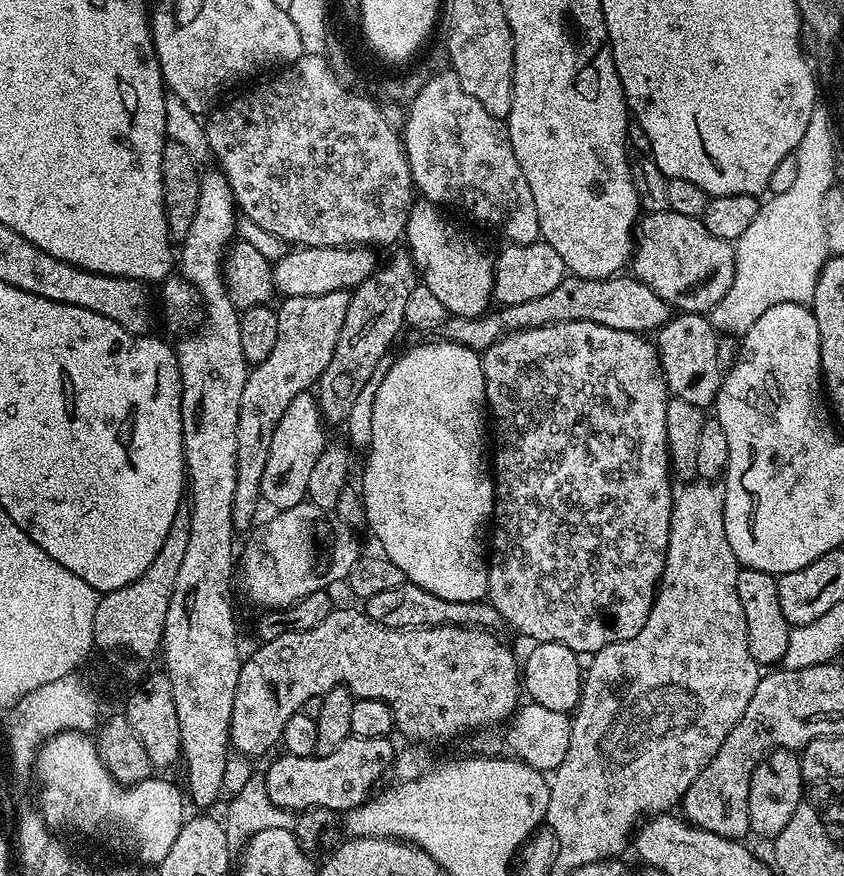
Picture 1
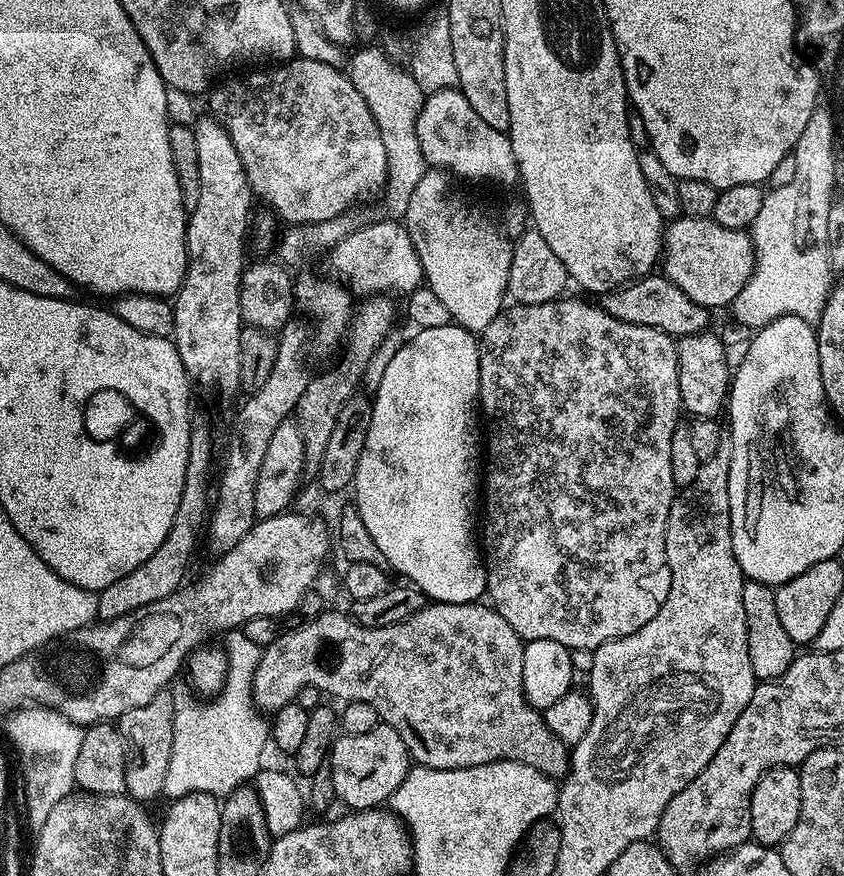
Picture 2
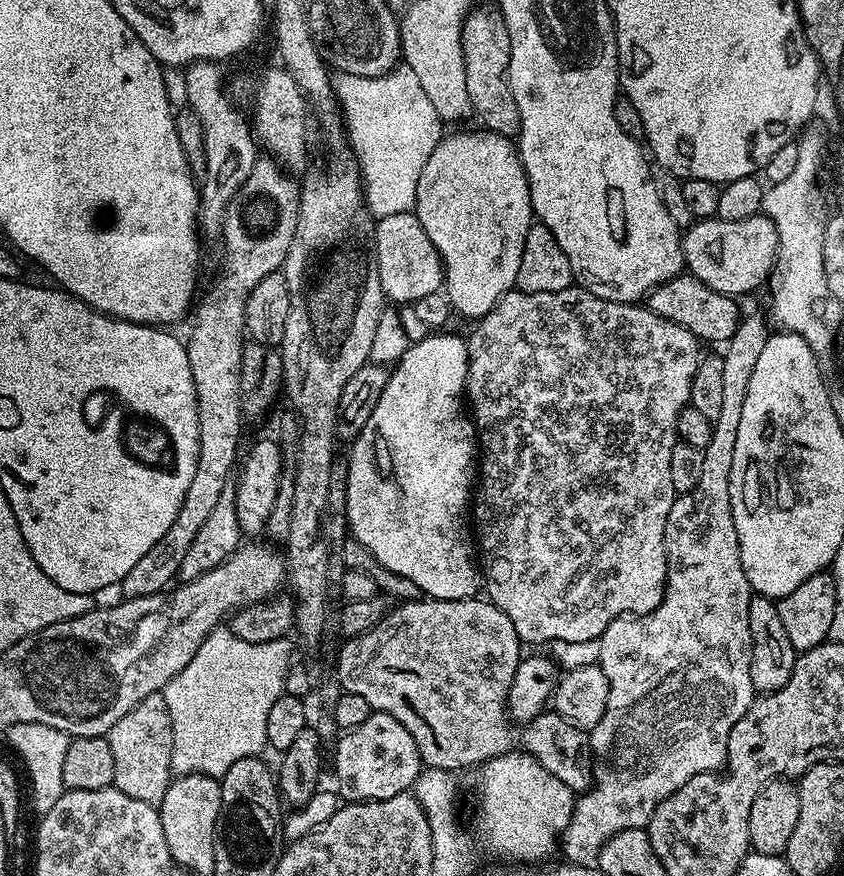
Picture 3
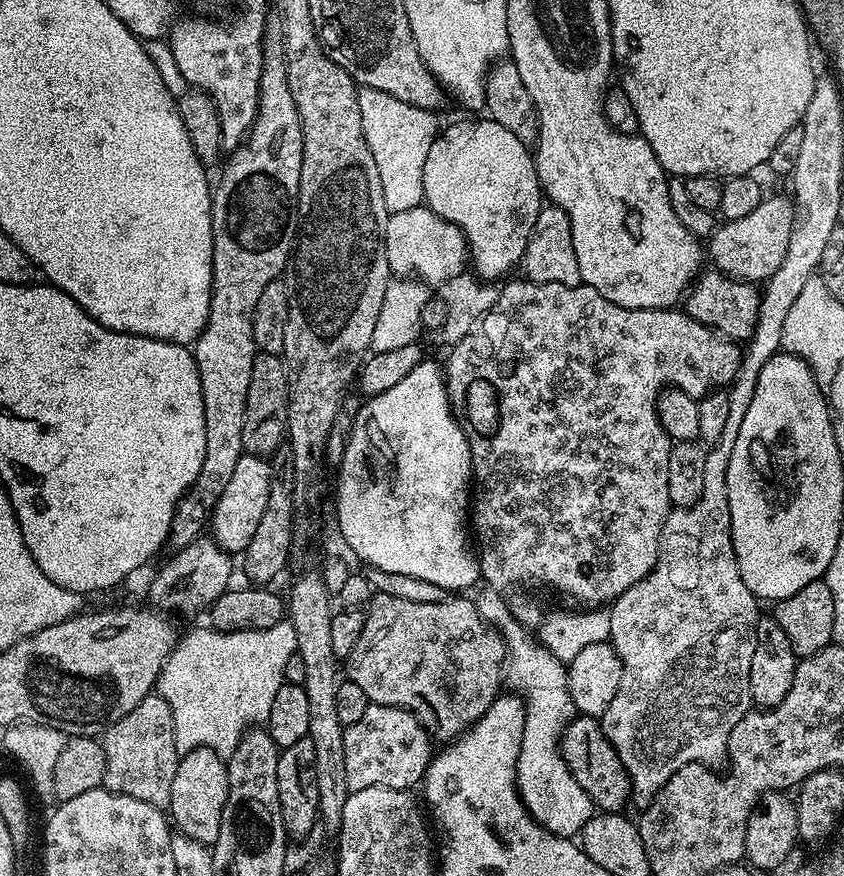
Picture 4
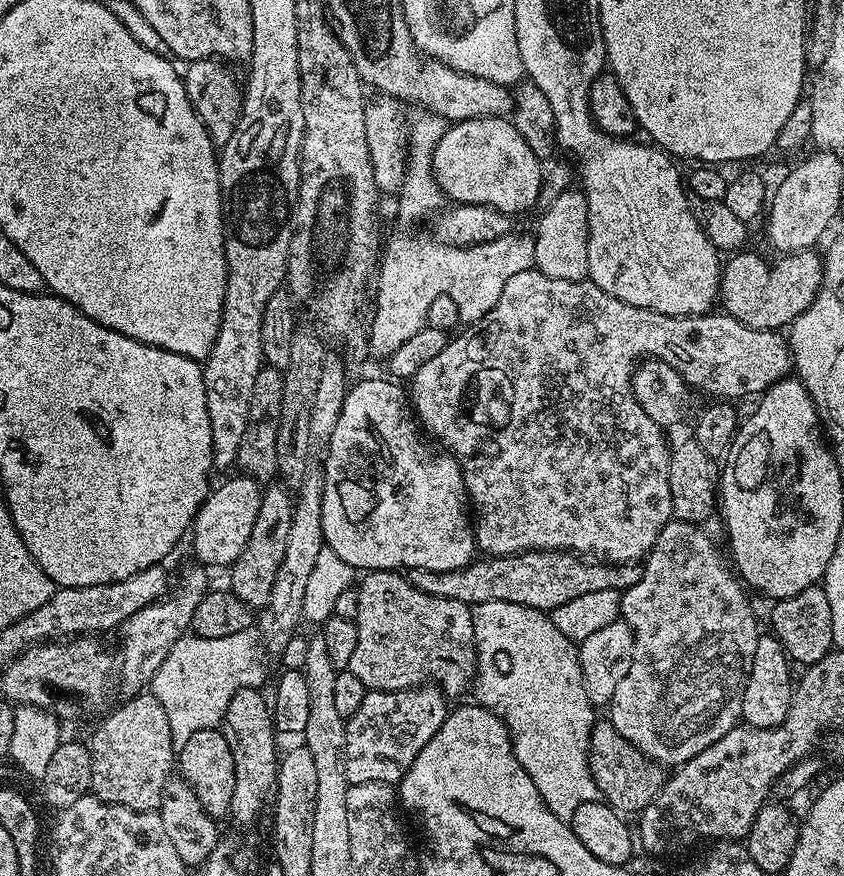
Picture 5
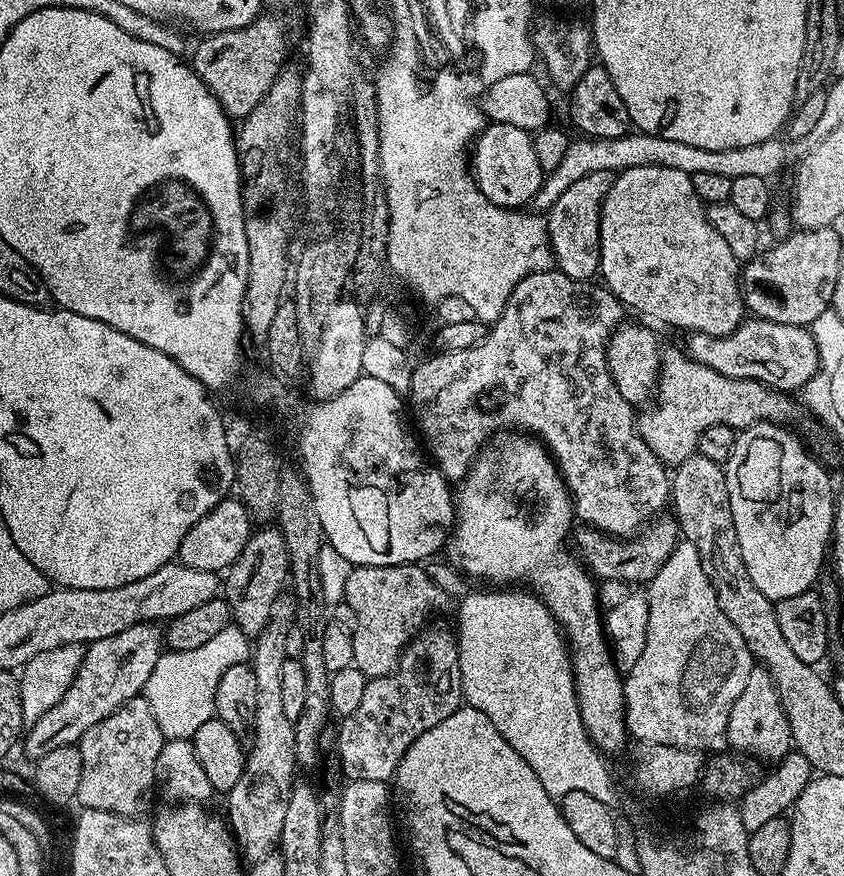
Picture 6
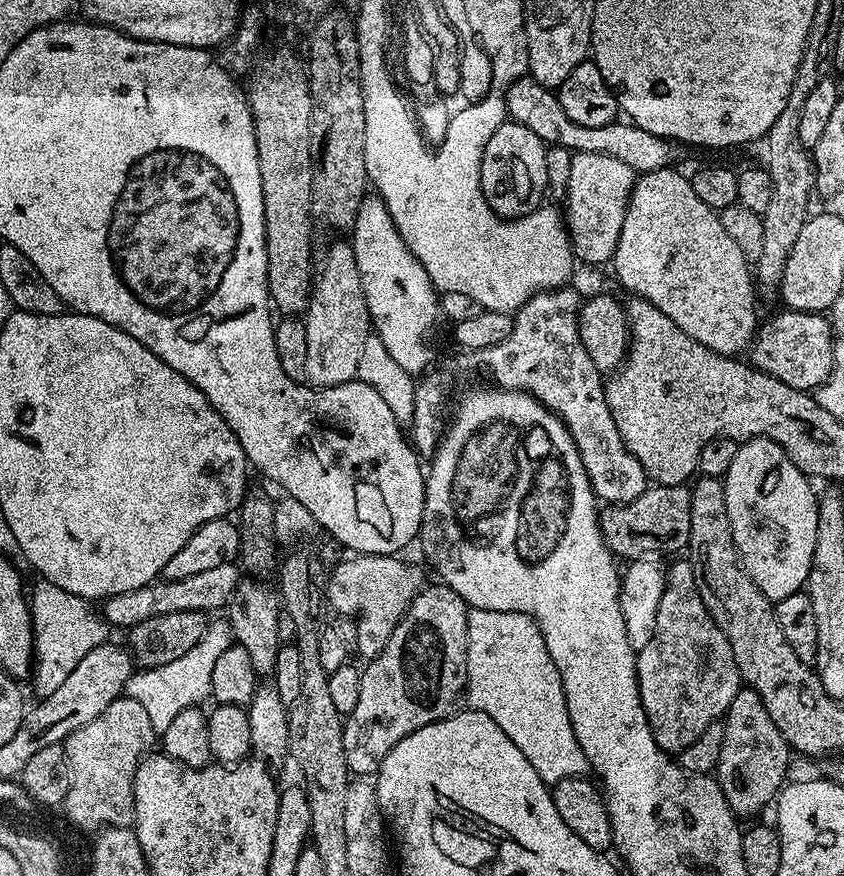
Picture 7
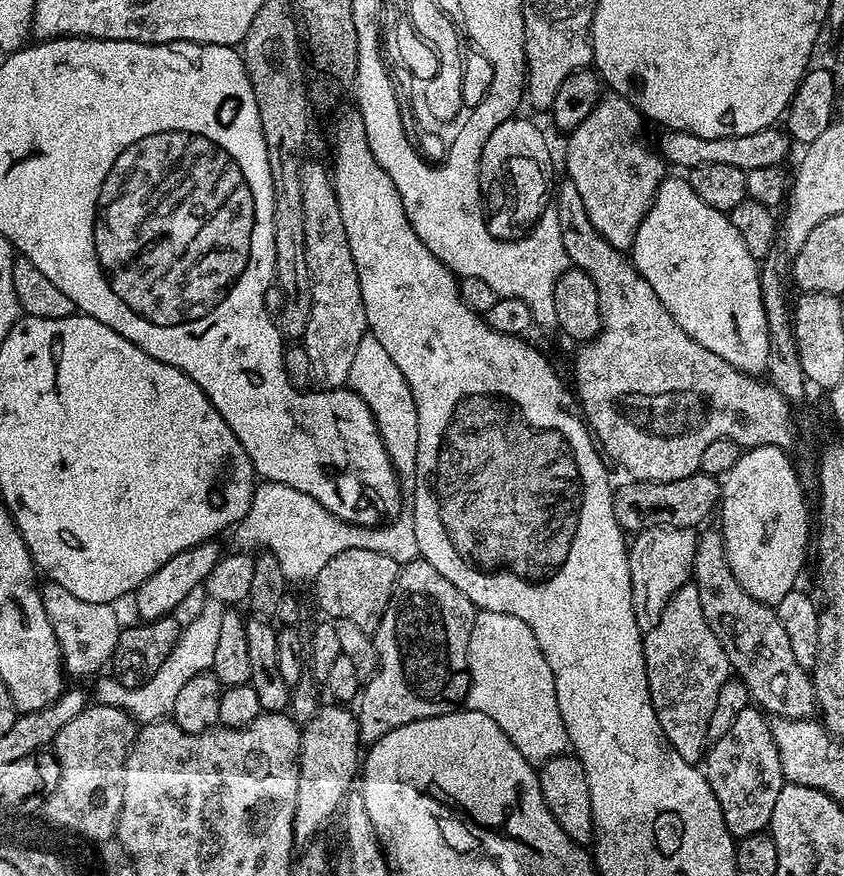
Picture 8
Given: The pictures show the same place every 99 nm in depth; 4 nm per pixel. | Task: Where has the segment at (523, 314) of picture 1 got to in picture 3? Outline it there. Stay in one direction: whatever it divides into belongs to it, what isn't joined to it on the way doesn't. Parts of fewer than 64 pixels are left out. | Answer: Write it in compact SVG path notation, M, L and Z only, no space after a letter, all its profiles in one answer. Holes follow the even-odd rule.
M681 274L662 282L646 297L646 307L650 311L690 330L690 334L694 334L701 342L707 340L727 342L730 339L742 319L742 311L740 312L736 304L739 303L733 297L718 294L718 290L710 290L691 274Z

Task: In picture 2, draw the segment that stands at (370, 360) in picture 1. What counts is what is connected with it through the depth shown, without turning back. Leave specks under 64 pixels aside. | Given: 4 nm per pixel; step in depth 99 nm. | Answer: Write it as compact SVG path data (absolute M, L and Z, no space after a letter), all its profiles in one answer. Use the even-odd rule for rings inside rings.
M372 294L359 301L358 307L353 311L352 323L348 325L348 335L342 341L342 351L338 361L332 370L328 370L318 376L313 375L298 398L292 418L303 435L305 473L315 475L321 468L323 451L330 440L331 431L334 430L334 422L341 413L342 406L349 398L357 393L360 380L366 376L366 366L370 358L382 346L382 342L393 331L392 323L396 320L396 304L391 295Z

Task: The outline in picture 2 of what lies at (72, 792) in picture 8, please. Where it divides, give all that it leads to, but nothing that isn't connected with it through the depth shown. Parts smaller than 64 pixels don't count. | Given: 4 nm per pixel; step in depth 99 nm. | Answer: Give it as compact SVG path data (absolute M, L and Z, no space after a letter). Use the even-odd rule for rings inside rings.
M159 692L146 706L138 706L120 717L118 727L131 752L126 770L126 792L133 800L149 802L164 791L170 749L174 747L174 702L172 692Z

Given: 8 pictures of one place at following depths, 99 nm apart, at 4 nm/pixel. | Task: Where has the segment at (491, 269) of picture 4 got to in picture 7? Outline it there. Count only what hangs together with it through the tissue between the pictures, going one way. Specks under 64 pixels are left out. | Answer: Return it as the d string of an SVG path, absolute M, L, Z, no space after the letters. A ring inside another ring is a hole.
M505 122L498 126L498 130L494 130L494 138L486 142L486 150L480 163L480 190L483 200L496 211L497 216L505 220L517 220L541 207L543 200L540 199L545 199L547 186L544 141L538 138L538 134L534 134L534 130L526 130L526 126L521 124Z

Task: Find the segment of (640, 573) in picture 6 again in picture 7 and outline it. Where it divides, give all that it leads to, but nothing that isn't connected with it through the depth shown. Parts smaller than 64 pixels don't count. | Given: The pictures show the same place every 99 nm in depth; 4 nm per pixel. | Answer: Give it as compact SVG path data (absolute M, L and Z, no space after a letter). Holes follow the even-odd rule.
M653 483L634 502L625 504L609 504L599 509L600 532L604 535L606 546L612 555L624 562L641 559L642 554L660 554L656 552L683 553L688 546L690 538L690 498L691 487L683 484L658 484Z

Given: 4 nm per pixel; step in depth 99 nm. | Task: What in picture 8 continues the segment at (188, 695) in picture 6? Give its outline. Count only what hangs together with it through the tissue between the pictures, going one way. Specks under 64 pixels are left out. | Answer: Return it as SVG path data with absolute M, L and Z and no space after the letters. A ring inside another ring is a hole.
M212 602L207 603L201 606L200 613L189 624L185 623L181 627L180 637L174 650L166 658L166 662L158 666L158 674L154 674L154 678L150 678L145 684L139 684L137 688L128 688L118 683L111 675L97 675L94 680L96 683L95 703L121 708L122 711L129 712L133 720L141 725L165 719L171 713L174 698L178 698L182 686L186 686L186 682L190 682L190 678L194 678L199 672L209 671L214 662L220 622L217 605Z

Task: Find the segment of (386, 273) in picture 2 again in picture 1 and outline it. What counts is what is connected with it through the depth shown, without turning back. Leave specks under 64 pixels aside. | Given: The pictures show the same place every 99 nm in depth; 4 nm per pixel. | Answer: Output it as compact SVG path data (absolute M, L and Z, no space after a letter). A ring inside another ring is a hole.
M366 246L291 249L273 265L277 293L283 297L317 297L318 294L350 292L375 272L378 259L373 252Z

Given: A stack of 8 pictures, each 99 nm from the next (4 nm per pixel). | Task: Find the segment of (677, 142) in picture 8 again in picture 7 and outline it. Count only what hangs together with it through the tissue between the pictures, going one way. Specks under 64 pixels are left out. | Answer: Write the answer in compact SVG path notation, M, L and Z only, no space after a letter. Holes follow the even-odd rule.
M527 74L519 76L508 87L504 101L511 123L526 126L526 130L534 130L534 134L538 134L538 138L543 140L545 145L568 148L574 154L606 154L610 158L618 158L618 162L626 162L626 166L630 166L638 174L676 168L679 165L682 148L675 140L650 134L650 130L642 130L631 122L617 122L606 126L578 126L578 122L570 122L570 118L566 118L566 110L562 110L559 95Z

